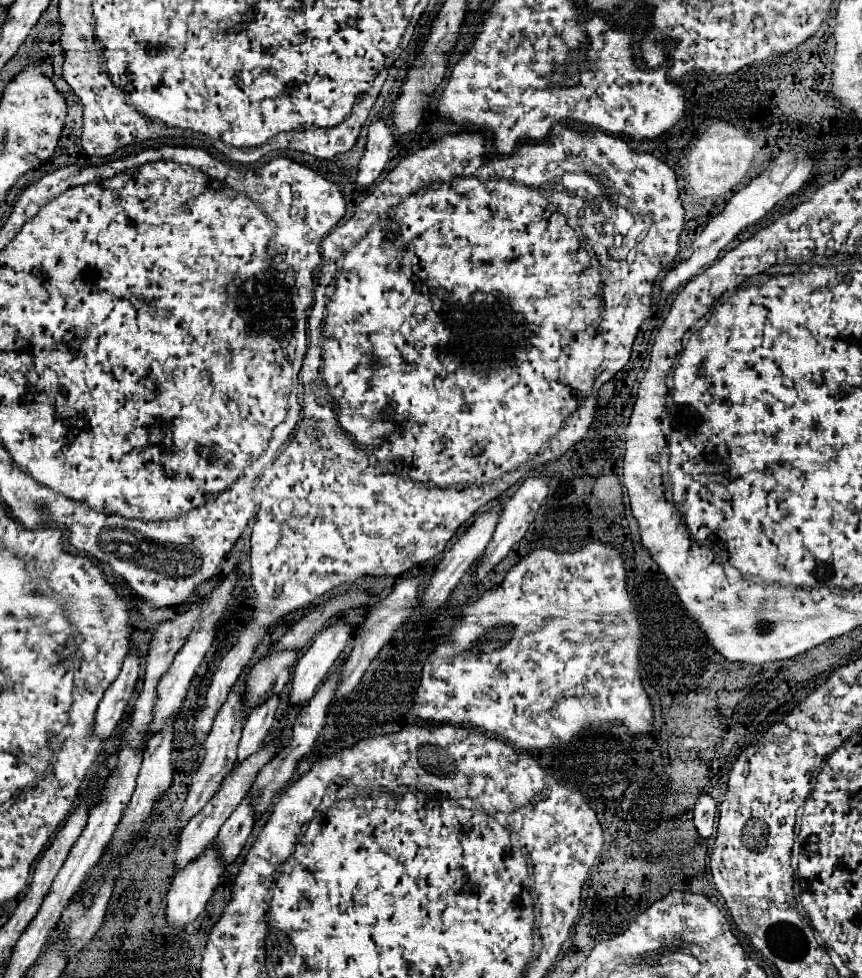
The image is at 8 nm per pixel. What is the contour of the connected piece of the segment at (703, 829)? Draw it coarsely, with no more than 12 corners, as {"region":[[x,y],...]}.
{"region":[[700,796],[694,826],[702,838],[714,832],[716,802]]}

